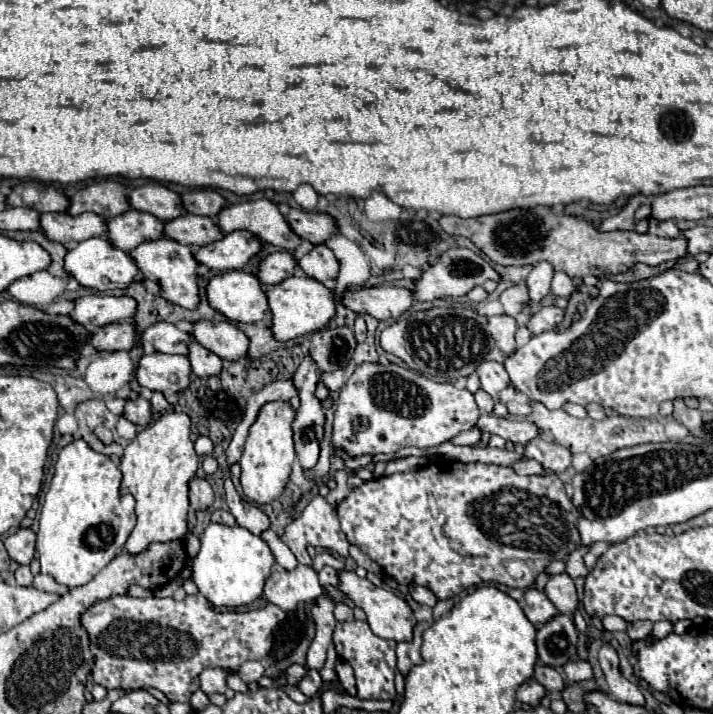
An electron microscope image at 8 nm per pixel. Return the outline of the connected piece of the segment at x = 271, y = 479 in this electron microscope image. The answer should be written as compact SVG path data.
M282 400L266 402L258 412L256 422L250 426L250 434L246 438L244 452L240 458L240 466L242 466L240 484L248 500L258 504L268 504L282 494L296 458L294 440L292 440L294 416L296 416L296 410L288 402L282 402Z

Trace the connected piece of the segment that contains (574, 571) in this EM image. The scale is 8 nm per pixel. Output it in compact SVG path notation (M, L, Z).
M580 546L566 558L566 574L570 578L578 578L578 576L586 576L588 574L588 568L584 566L584 560L582 560L586 552L588 552L588 548Z

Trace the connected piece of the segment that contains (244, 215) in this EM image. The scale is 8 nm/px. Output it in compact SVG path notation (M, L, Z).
M266 198L224 206L218 212L218 226L224 234L248 230L266 244L274 244L288 252L300 246L300 238L288 228L288 222L278 212L278 206Z

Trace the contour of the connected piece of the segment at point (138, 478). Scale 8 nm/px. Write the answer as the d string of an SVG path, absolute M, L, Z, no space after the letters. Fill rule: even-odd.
M166 412L162 414L150 428L144 428L124 450L120 470L124 474L122 478L122 490L120 492L130 492L136 498L136 516L138 522L126 542L126 550L130 554L142 552L150 542L168 542L168 540L178 540L184 536L186 530L186 514L190 510L188 504L188 482L192 476L196 476L198 470L198 454L194 450L194 442L190 440L190 416L184 412Z

